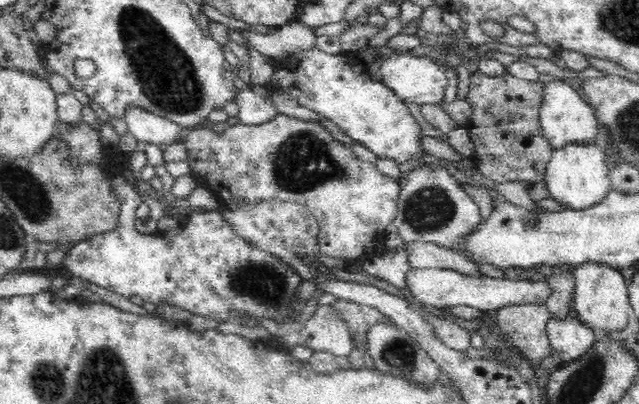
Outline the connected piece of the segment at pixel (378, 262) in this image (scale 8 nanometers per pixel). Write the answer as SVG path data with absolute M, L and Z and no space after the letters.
M400 249L397 253L387 252L385 256L372 256L366 261L363 261L360 267L359 273L369 273L384 279L391 285L397 288L403 289L405 285L405 277L407 277L407 271L410 270L409 253Z

